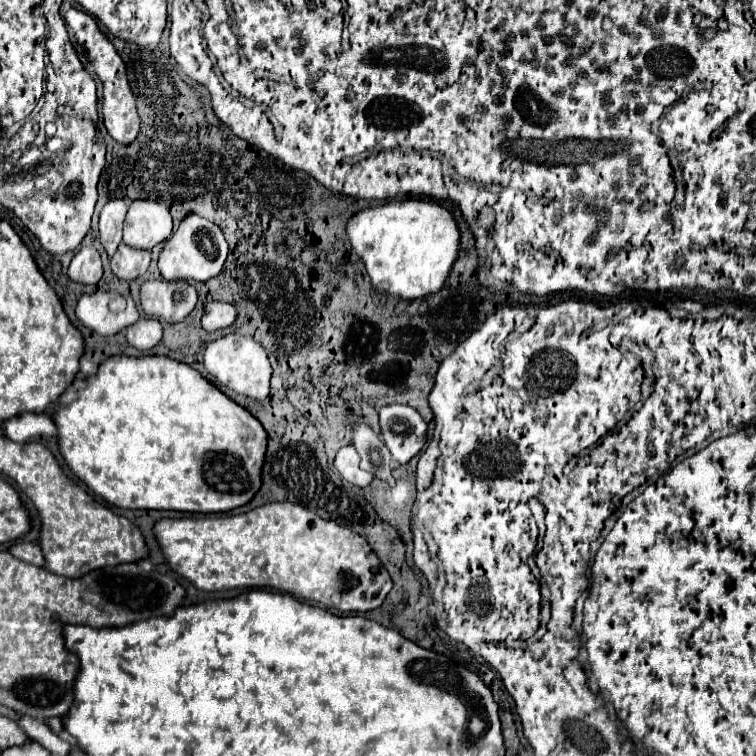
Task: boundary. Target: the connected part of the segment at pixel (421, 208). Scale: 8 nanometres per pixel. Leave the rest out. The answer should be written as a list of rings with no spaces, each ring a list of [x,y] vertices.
[[[404,200],[404,202],[390,202],[390,204],[366,208],[350,218],[348,238],[352,242],[352,252],[362,258],[372,284],[380,292],[404,300],[424,298],[428,294],[442,290],[460,254],[460,230],[452,212],[436,202],[426,202],[426,200]]]

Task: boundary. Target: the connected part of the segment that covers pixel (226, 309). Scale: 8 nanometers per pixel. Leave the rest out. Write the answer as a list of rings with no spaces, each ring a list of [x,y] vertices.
[[[210,302],[204,308],[204,316],[202,316],[202,328],[212,332],[212,330],[220,330],[220,328],[228,328],[232,326],[236,318],[236,308],[228,302]]]

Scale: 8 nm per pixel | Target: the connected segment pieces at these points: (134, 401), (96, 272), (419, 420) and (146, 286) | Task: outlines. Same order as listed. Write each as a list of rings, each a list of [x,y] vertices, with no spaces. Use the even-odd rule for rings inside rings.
[[[114,356],[102,362],[96,376],[90,376],[88,386],[78,392],[78,400],[74,400],[68,408],[60,408],[56,414],[56,426],[60,432],[60,452],[66,458],[72,472],[98,496],[106,502],[128,508],[128,510],[176,510],[176,512],[198,512],[198,514],[212,514],[212,512],[228,512],[248,504],[258,488],[262,486],[262,460],[266,456],[266,430],[262,424],[240,404],[230,400],[222,394],[214,384],[210,384],[198,370],[184,362],[170,360],[166,356]]]
[[[94,246],[80,248],[70,262],[68,276],[80,284],[98,284],[102,278],[102,260]]]
[[[390,404],[380,410],[382,440],[394,462],[408,464],[426,444],[428,424],[418,410],[402,404]]]
[[[146,280],[140,288],[140,304],[150,318],[164,322],[184,320],[196,306],[196,290],[182,280]]]

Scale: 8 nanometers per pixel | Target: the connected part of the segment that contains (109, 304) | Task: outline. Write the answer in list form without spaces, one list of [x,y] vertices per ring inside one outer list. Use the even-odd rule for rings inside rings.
[[[118,292],[84,294],[76,304],[76,316],[100,336],[114,336],[140,318],[134,300],[130,296],[126,300]]]

